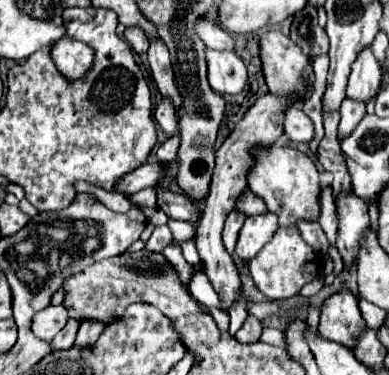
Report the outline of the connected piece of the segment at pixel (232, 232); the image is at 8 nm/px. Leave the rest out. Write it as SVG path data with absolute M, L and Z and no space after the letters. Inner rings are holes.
M230 213L228 219L226 219L226 225L224 225L224 231L222 231L222 239L224 239L224 247L230 255L234 255L234 247L236 247L236 241L238 241L238 233L244 225L244 219L242 213Z

